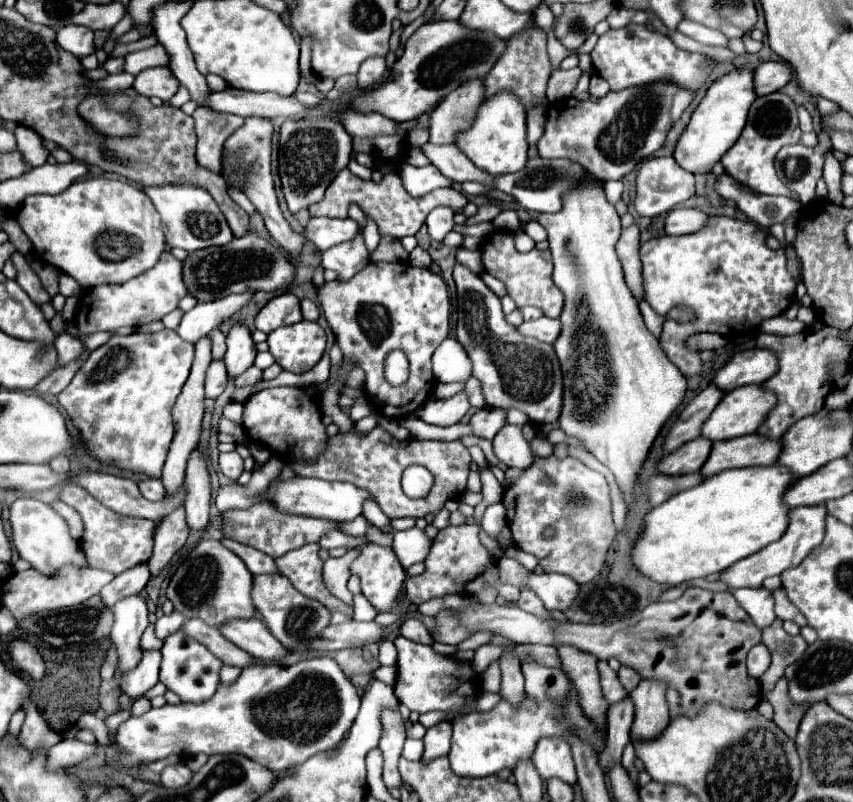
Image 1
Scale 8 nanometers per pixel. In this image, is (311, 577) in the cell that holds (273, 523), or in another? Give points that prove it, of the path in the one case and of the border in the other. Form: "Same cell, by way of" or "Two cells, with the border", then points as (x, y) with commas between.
Two cells, with the border (275, 559), (279, 558), (280, 556), (284, 556), (284, 554), (287, 554), (292, 550), (302, 548), (302, 546), (305, 546), (306, 544), (318, 543)

